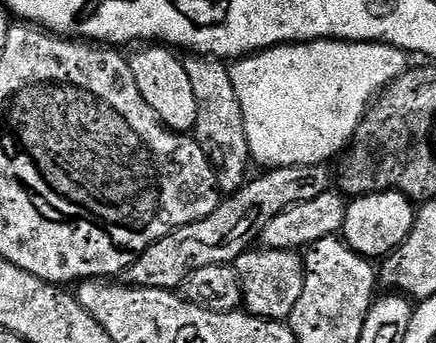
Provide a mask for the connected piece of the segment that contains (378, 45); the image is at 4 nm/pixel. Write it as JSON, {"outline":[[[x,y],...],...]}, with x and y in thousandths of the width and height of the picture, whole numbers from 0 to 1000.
{"outline":[[[748,117],[743,122],[686,122],[651,134],[624,134],[617,146],[599,146],[592,157],[573,157],[567,169],[541,172],[525,192],[525,219],[530,222],[530,245],[539,245],[539,280],[548,280],[548,315],[557,315],[557,362],[562,364],[573,464],[587,481],[592,472],[599,490],[619,496],[638,496],[661,484],[732,484],[761,475],[761,461],[768,458],[766,464],[771,464],[807,414],[821,362],[835,350],[837,329],[846,324],[865,277],[883,254],[897,248],[917,216],[929,213],[933,201],[929,169],[933,172],[931,149],[908,146],[901,134],[881,134],[876,122],[766,122]]]}

